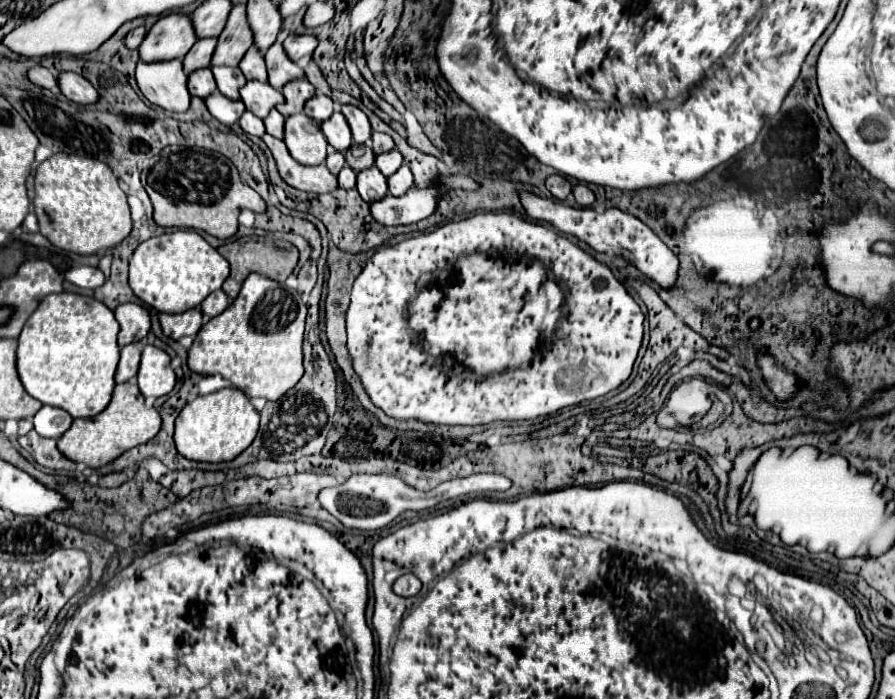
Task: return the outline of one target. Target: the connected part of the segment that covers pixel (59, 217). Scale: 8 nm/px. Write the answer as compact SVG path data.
M55 153L35 171L35 215L39 233L63 251L93 255L119 245L131 231L127 197L109 165L69 153Z

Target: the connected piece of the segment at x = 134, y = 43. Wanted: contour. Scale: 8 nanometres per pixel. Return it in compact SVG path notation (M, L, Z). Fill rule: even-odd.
M137 27L137 29L133 29L133 31L127 33L127 37L125 37L125 45L127 45L129 49L137 49L137 47L141 45L141 41L145 39L145 35L147 35L145 27Z

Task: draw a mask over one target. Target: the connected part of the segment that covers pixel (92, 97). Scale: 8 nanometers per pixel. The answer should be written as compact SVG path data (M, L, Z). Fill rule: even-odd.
M61 73L59 87L61 87L63 95L75 103L93 105L99 101L99 91L91 85L91 81L87 81L85 77L81 77L77 73Z

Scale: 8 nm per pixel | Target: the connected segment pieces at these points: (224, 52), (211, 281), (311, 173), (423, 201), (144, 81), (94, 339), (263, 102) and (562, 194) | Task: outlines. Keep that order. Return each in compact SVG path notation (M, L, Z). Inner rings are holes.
M233 5L227 25L223 33L219 35L217 49L213 53L211 65L227 65L227 67L237 67L247 49L253 45L253 33L247 23L245 15L245 5Z
M177 229L177 231L163 233L159 237L151 237L151 239L143 241L135 249L135 253L129 261L129 287L143 303L151 305L159 313L183 313L187 309L197 307L209 293L213 293L215 289L219 289L223 285L227 275L229 275L227 259L221 257L217 253L217 249L213 249L199 233L189 231L189 229Z
M265 133L263 141L271 149L279 175L287 185L291 185L299 191L305 191L305 193L331 193L337 189L337 177L331 175L325 165L303 167L289 155L289 151L281 139L275 139Z
M411 187L405 195L387 195L383 201L371 203L371 215L381 225L413 225L435 211L439 189L419 191Z
M179 59L175 61L161 61L161 63L143 63L139 61L137 71L135 71L137 85L141 93L153 103L163 107L165 111L171 113L185 113L189 109L189 91L187 91L187 73L183 71L183 63Z
M51 293L43 297L19 335L17 373L25 391L45 405L65 409L71 417L93 417L101 413L111 401L115 387L113 375L119 361L117 333L119 323L115 321L113 311L95 297L85 297L79 293Z
M247 81L247 85L241 89L241 101L251 113L265 119L277 103L283 103L283 95L281 91L273 89L269 83Z
M551 175L551 177L547 177L545 187L547 187L547 191L549 191L555 199L559 199L559 201L565 201L565 199L569 197L569 193L571 193L571 183L569 183L565 177L561 177L561 175Z

